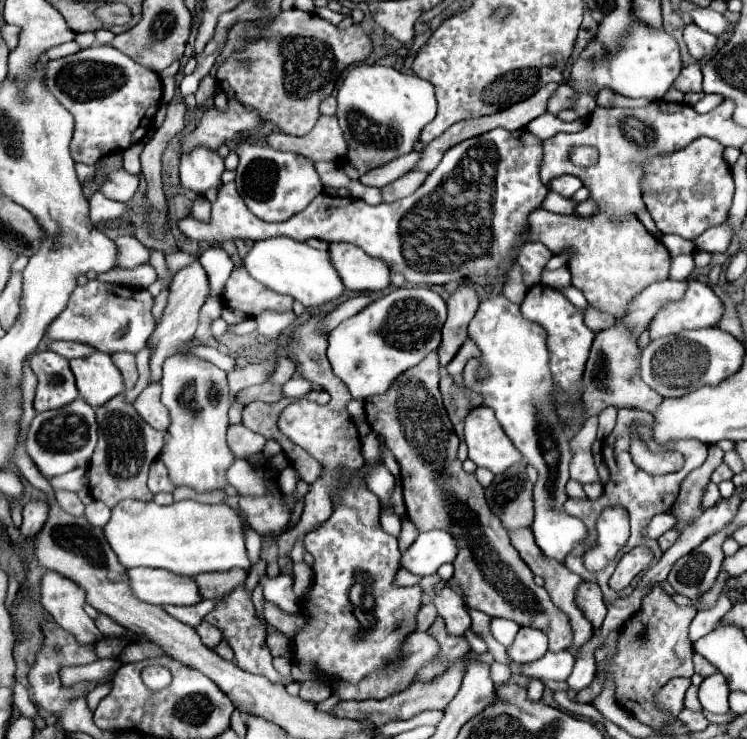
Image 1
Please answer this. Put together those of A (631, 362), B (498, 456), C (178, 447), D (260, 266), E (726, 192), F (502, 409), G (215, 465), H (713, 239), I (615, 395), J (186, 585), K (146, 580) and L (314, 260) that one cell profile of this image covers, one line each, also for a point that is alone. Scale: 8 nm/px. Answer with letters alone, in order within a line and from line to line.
A I
B
C G
D L
E
F
H
J K

